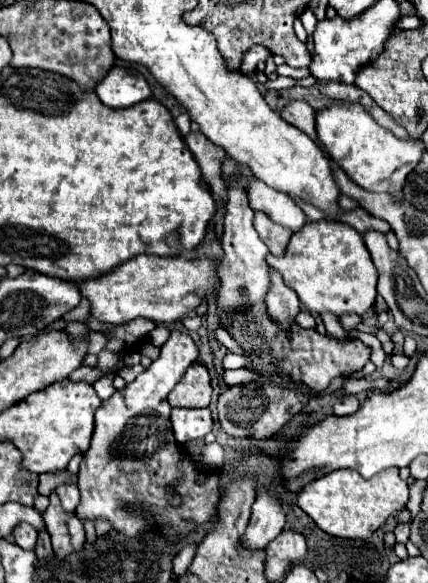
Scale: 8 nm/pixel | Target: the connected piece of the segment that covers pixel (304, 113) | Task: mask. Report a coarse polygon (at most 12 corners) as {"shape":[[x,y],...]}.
{"shape":[[294,99],[280,111],[290,125],[316,139],[314,109]]}

